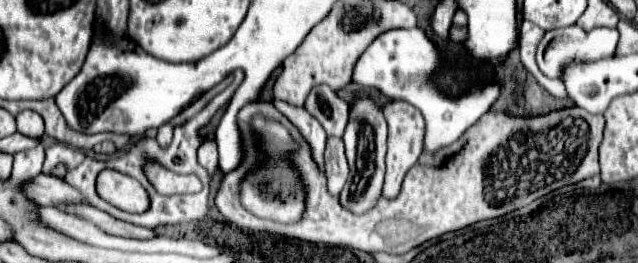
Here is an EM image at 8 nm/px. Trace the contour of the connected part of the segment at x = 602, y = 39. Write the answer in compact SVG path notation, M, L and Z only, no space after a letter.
M573 24L573 26L567 26L567 28L557 28L557 30L551 30L547 32L539 46L537 46L537 64L539 64L539 70L549 76L549 78L559 78L561 74L561 66L567 62L567 60L581 60L581 62L589 62L589 60L599 60L599 58L607 58L607 56L613 56L615 54L615 48L617 48L617 40L619 40L619 32L617 28L607 28L607 26L599 26L599 28L593 28L593 30L583 30L581 26Z

